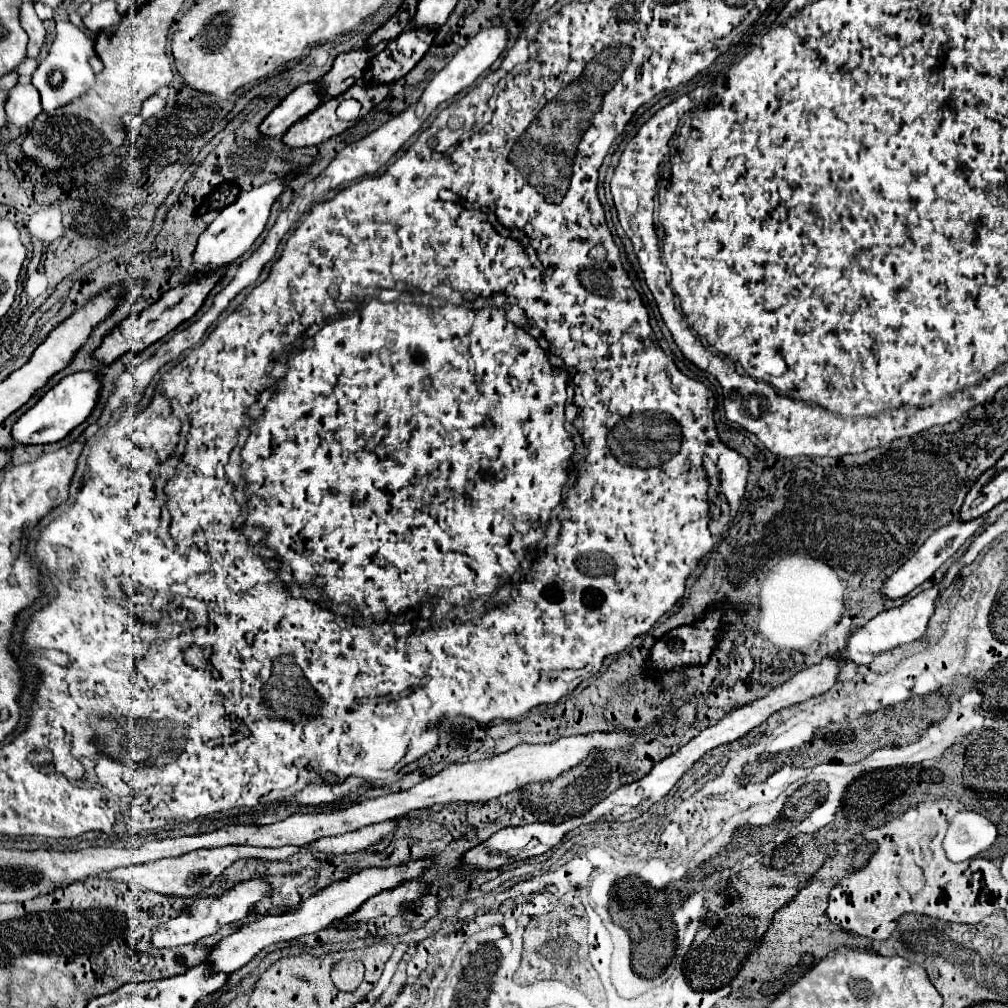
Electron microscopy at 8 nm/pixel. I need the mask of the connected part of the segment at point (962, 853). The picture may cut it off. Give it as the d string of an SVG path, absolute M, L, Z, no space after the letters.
M963 810L951 820L943 838L943 850L951 862L963 862L987 850L995 838L997 828L991 820L977 812Z

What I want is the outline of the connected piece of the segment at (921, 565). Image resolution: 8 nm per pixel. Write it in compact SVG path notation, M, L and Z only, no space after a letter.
M983 516L977 518L977 520L971 520L971 522L959 522L959 518L953 518L947 526L939 528L933 536L929 536L929 538L925 540L925 544L923 544L893 576L889 576L889 578L885 580L885 584L881 586L881 594L883 594L887 600L897 600L897 598L907 596L913 588L917 588L917 586L923 584L925 580L931 580L933 574L935 574L935 570L937 570L941 564L945 564L945 562L963 546L963 542L965 542L967 538L971 538L971 536L981 528L981 522L983 522L983 520L985 520Z

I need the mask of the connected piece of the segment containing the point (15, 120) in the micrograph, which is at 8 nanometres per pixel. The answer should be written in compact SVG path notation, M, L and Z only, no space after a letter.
M17 84L15 88L9 90L5 102L7 122L21 128L31 124L39 112L41 112L41 100L33 84L25 84L25 86Z

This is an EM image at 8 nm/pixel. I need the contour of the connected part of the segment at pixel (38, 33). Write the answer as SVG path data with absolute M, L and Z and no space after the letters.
M31 2L21 6L21 26L25 28L25 32L29 36L27 56L29 58L37 58L39 50L41 50L41 44L45 40L45 28L43 28L43 22L39 20L39 16L35 14Z

